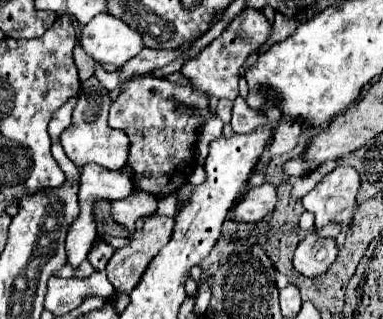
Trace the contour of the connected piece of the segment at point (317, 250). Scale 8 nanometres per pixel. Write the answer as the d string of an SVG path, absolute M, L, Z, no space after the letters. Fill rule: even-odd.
M311 231L305 239L299 241L293 257L293 265L299 273L307 277L321 275L337 257L337 245L333 239L323 239Z

